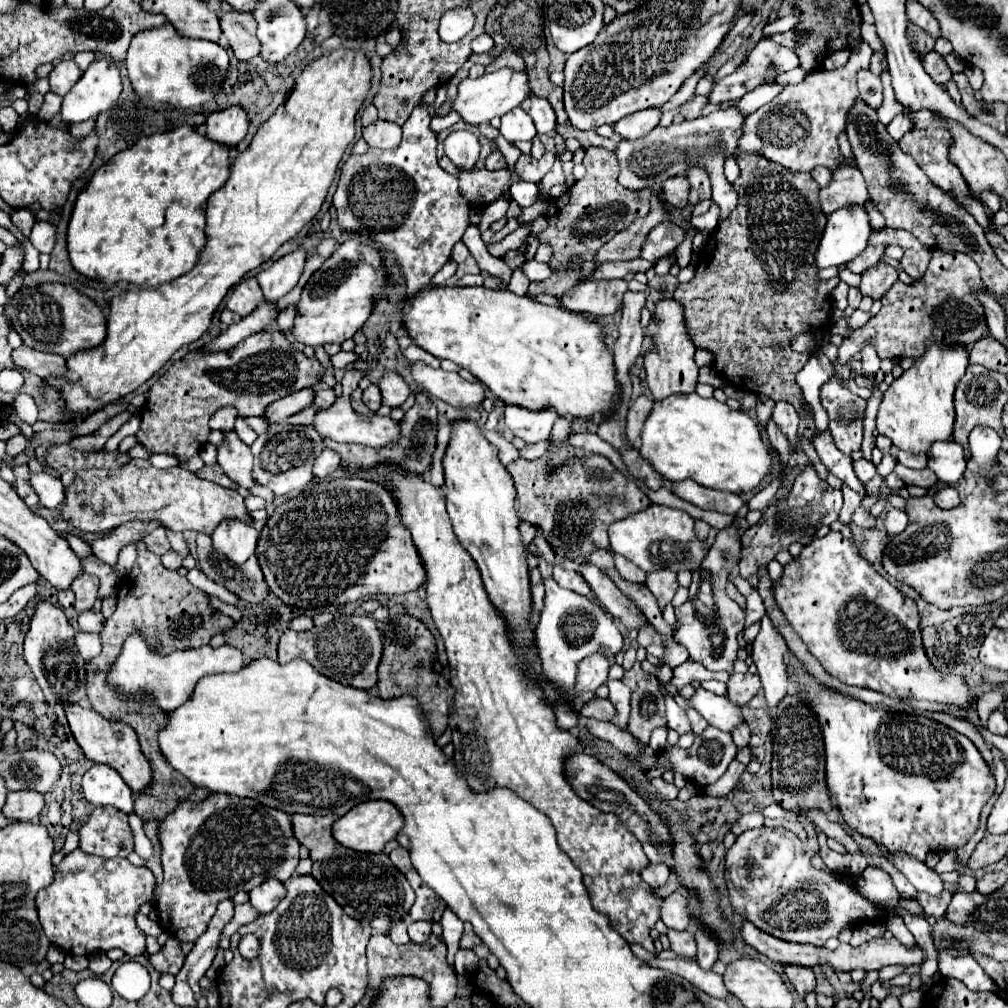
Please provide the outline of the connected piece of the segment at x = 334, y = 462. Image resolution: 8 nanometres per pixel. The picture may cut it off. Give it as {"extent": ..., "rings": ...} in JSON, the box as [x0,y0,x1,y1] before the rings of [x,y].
{"extent":[313,448,341,478],"rings":[[[325,448],[325,450],[321,452],[321,456],[319,456],[319,458],[315,460],[315,464],[313,464],[313,476],[315,476],[315,478],[327,478],[329,474],[333,474],[333,472],[337,470],[339,462],[341,462],[339,454],[333,452],[333,450],[329,450],[329,448]]]}

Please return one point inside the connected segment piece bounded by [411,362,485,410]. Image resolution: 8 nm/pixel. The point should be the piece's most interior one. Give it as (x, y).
(448, 386)

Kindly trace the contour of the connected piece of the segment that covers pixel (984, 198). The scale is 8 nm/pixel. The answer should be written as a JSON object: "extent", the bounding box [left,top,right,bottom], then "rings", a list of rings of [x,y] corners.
{"extent":[979,192,1001,214],"rings":[[[983,192],[983,194],[979,194],[979,200],[983,202],[983,206],[985,208],[989,208],[993,214],[999,210],[999,206],[1001,206],[1001,198],[997,198],[997,194],[993,194],[993,192]]]}

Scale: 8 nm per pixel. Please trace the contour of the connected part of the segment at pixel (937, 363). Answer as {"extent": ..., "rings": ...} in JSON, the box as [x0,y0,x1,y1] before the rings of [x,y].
{"extent":[877,340,969,454],"rings":[[[935,340],[925,342],[925,352],[915,364],[897,378],[887,392],[877,414],[877,430],[891,438],[891,442],[905,452],[919,454],[927,452],[935,440],[951,440],[955,410],[953,394],[957,382],[963,378],[969,366],[967,348],[961,344],[937,344]]]}

